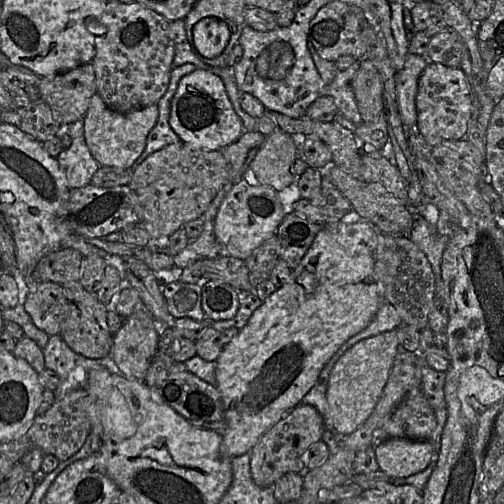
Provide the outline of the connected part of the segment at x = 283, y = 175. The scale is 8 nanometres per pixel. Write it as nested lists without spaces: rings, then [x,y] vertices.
[[[277,128],[265,136],[250,163],[247,175],[251,175],[261,185],[280,191],[295,181],[292,164],[297,156],[297,138]]]

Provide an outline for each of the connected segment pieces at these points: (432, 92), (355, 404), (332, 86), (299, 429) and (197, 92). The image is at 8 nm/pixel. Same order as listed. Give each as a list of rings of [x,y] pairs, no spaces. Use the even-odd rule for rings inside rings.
[[[429,61],[418,80],[415,104],[417,110],[415,131],[429,143],[438,144],[446,140],[466,138],[473,100],[469,82],[460,67],[447,67]]]
[[[397,329],[361,340],[336,362],[327,388],[329,414],[341,436],[353,433],[373,412],[385,387],[399,345]]]
[[[355,61],[347,69],[338,71],[332,82],[325,85],[323,94],[331,96],[337,105],[338,112],[350,120],[355,126],[362,123],[351,82],[360,67]]]
[[[301,403],[279,422],[267,430],[250,453],[251,477],[259,487],[274,485],[286,473],[301,473],[305,468],[305,454],[310,446],[322,440],[325,422],[319,412],[308,404]]]
[[[197,68],[183,76],[171,101],[169,124],[181,141],[196,148],[220,150],[235,142],[244,132],[223,80],[216,74]]]

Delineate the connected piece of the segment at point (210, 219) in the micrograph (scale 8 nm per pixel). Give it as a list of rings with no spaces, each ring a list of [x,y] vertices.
[[[227,182],[218,191],[215,198],[212,200],[208,209],[202,216],[203,218],[203,228],[200,236],[193,240],[192,248],[201,257],[207,259],[215,259],[218,257],[225,256],[226,253],[222,246],[218,245],[214,233],[214,222],[217,215],[218,209],[227,195],[227,193],[232,189],[234,184],[232,182]]]

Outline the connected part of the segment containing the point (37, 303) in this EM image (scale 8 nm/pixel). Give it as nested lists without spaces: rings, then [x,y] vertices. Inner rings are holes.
[[[48,281],[40,282],[24,304],[33,323],[49,336],[59,335],[68,307],[62,285]]]

